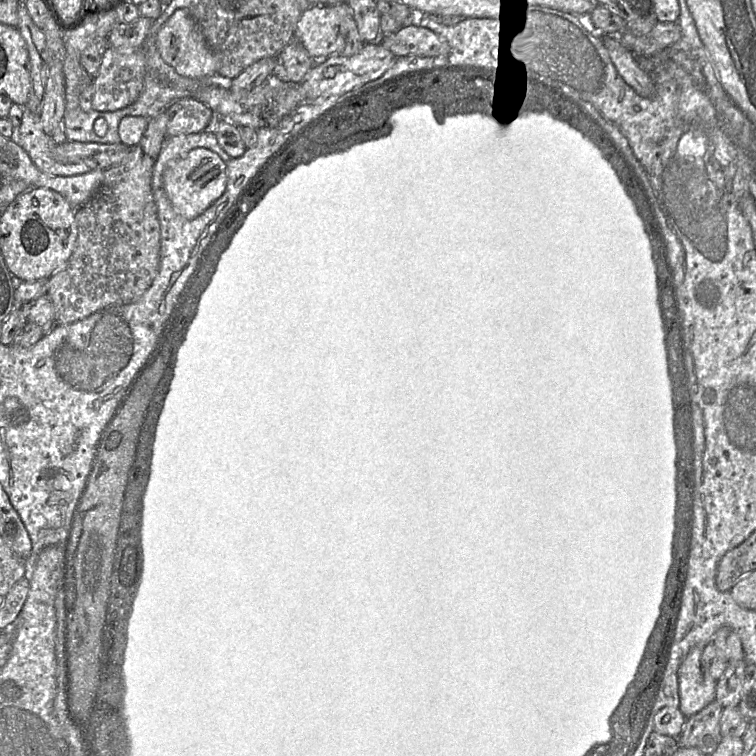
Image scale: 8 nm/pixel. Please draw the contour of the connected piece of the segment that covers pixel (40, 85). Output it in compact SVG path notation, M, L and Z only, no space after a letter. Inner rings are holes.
M18 3L16 28L24 38L30 62L30 94L23 109L41 115L45 83L47 80L47 50L45 36L30 17L24 4Z

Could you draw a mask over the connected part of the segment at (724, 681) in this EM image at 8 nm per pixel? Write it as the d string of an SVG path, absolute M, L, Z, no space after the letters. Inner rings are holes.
M746 661L729 662L716 683L716 700L723 708L738 708L745 679Z

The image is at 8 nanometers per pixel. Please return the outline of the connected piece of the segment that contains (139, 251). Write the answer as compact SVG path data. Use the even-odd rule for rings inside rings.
M166 110L148 119L147 128L138 144L130 146L127 157L117 165L103 170L97 193L75 209L78 236L68 261L49 277L46 294L54 307L55 324L65 325L82 320L112 305L137 300L151 285L160 264L160 223L152 192L152 172L166 138Z

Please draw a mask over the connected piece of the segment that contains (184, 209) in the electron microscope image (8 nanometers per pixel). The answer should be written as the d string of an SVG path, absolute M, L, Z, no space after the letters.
M195 148L186 156L168 163L163 172L163 185L175 211L187 219L195 218L225 191L227 185L226 162L209 149Z

